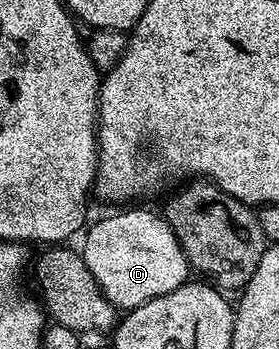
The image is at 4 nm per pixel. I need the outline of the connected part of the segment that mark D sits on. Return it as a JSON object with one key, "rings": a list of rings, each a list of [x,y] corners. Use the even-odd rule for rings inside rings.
{"rings":[[[130,206],[127,212],[118,212],[115,216],[106,216],[85,229],[86,241],[80,245],[80,251],[86,268],[96,278],[100,290],[114,304],[115,309],[129,310],[139,308],[144,302],[152,298],[160,298],[172,290],[176,290],[181,284],[187,283],[192,269],[186,263],[186,255],[176,238],[176,234],[170,229],[170,223],[161,215],[149,212],[142,206]]]}

